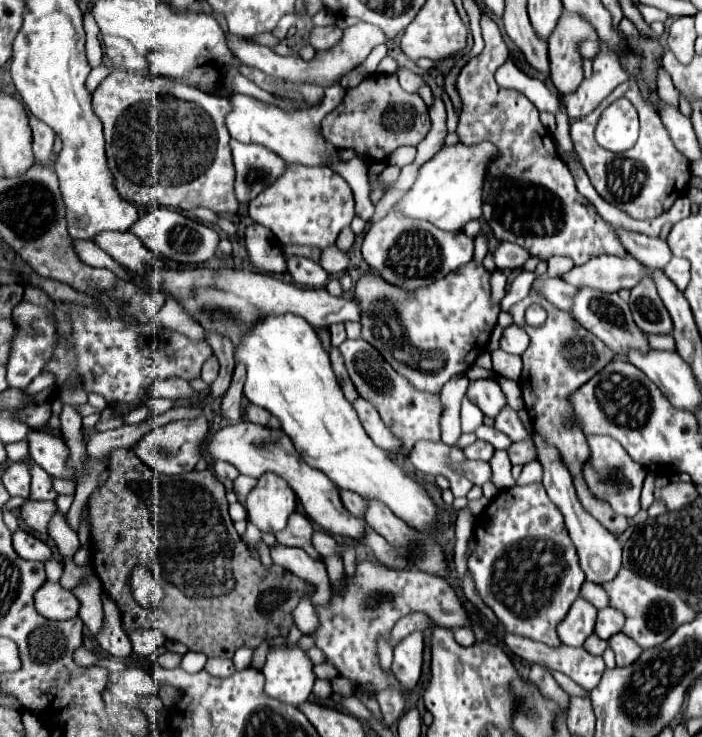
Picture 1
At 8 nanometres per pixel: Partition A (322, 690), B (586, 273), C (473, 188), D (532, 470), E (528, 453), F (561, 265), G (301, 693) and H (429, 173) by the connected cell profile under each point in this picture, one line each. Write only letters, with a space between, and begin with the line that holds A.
A
B
C H
D
E
F
G

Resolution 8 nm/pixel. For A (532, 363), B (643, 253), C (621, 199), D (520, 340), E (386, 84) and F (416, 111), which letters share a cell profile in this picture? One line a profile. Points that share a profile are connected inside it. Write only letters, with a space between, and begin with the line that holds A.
A
B
C
D
E F

